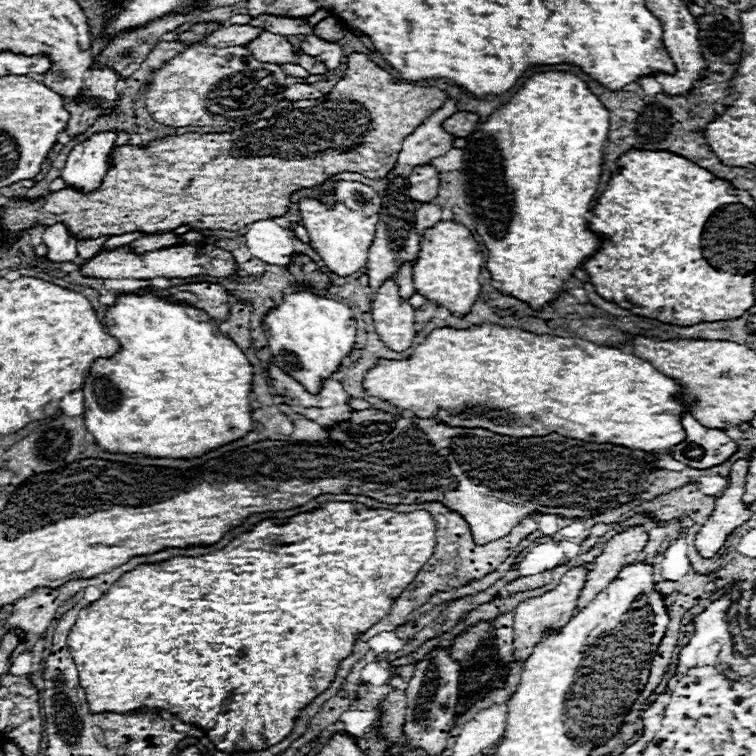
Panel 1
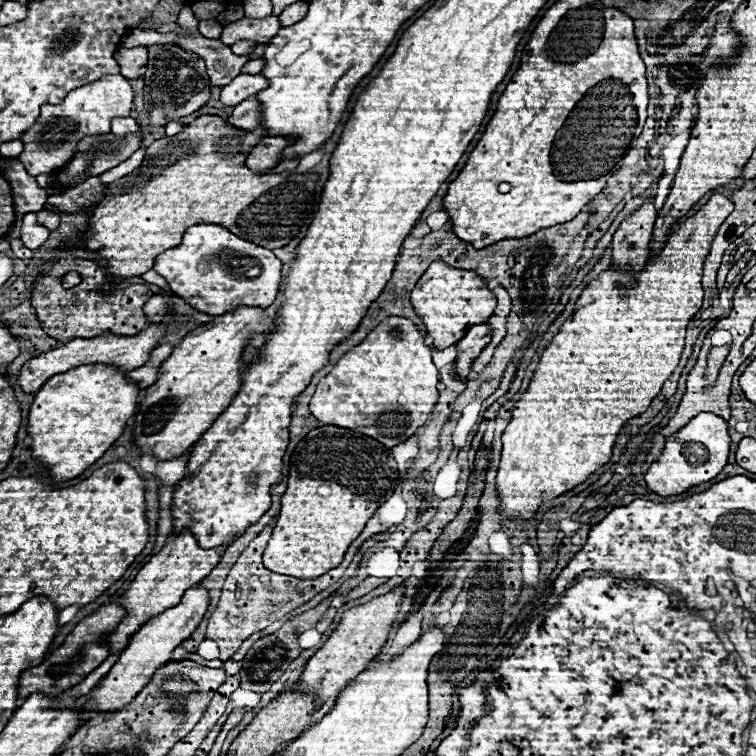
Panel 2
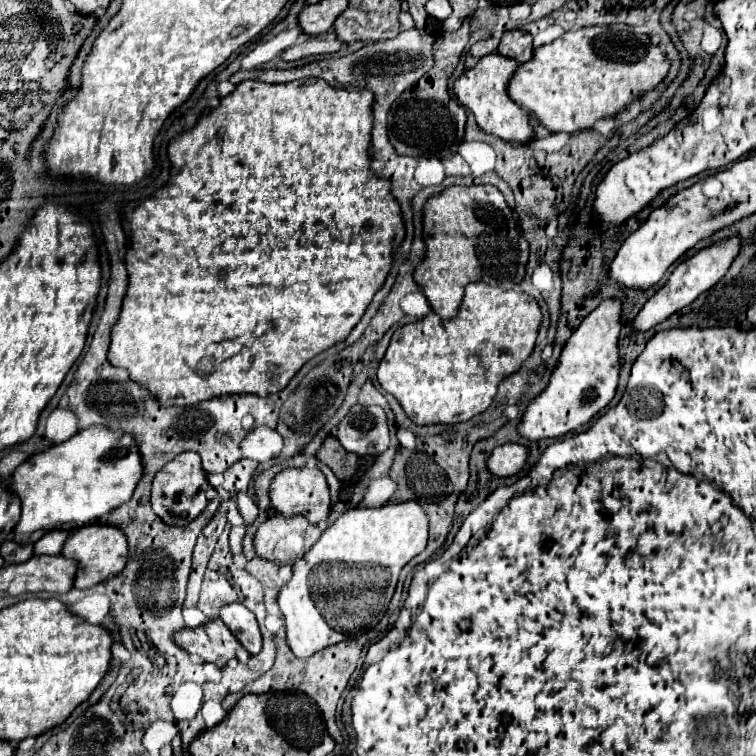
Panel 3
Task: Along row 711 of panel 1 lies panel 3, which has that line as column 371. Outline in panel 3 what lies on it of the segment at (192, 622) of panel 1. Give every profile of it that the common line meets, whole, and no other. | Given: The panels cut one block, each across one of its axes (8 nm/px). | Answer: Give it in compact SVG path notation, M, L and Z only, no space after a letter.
M308 78L308 80L296 80L296 82L286 82L286 84L266 84L266 82L258 82L258 80L244 80L242 84L236 86L236 90L222 98L222 104L218 108L212 110L210 116L202 116L198 120L198 124L190 130L190 132L184 132L180 136L176 136L170 146L168 146L168 154L170 154L170 162L174 162L174 168L172 168L172 176L168 180L168 184L154 196L154 198L148 198L148 200L142 200L138 204L130 204L126 214L128 216L136 216L132 218L130 222L134 224L128 224L128 230L130 226L134 228L132 234L130 234L130 246L128 246L128 252L126 252L126 268L128 268L128 276L130 276L130 284L128 284L128 292L126 292L126 298L122 302L122 312L120 312L120 320L118 324L114 324L112 328L112 342L110 342L110 350L108 350L108 360L110 364L114 366L124 366L132 380L136 380L138 384L144 384L158 400L160 404L164 406L192 406L192 404L200 404L204 400L212 400L212 398L220 398L224 394L256 394L256 396L268 396L268 394L276 394L280 392L282 388L288 386L288 382L296 376L296 372L308 362L312 360L314 356L318 356L320 352L332 348L334 344L342 342L350 330L360 322L360 318L364 316L368 304L372 302L374 294L384 286L390 270L392 270L392 264L394 264L394 248L398 248L402 244L402 240L406 238L406 228L404 228L404 218L402 218L402 210L400 210L400 204L396 202L396 196L392 194L392 184L390 180L386 178L378 178L376 172L372 170L370 166L370 140L372 140L372 122L374 122L374 116L372 116L372 104L374 104L374 94L368 92L368 90L340 90L340 88L332 88L326 80L322 78Z

